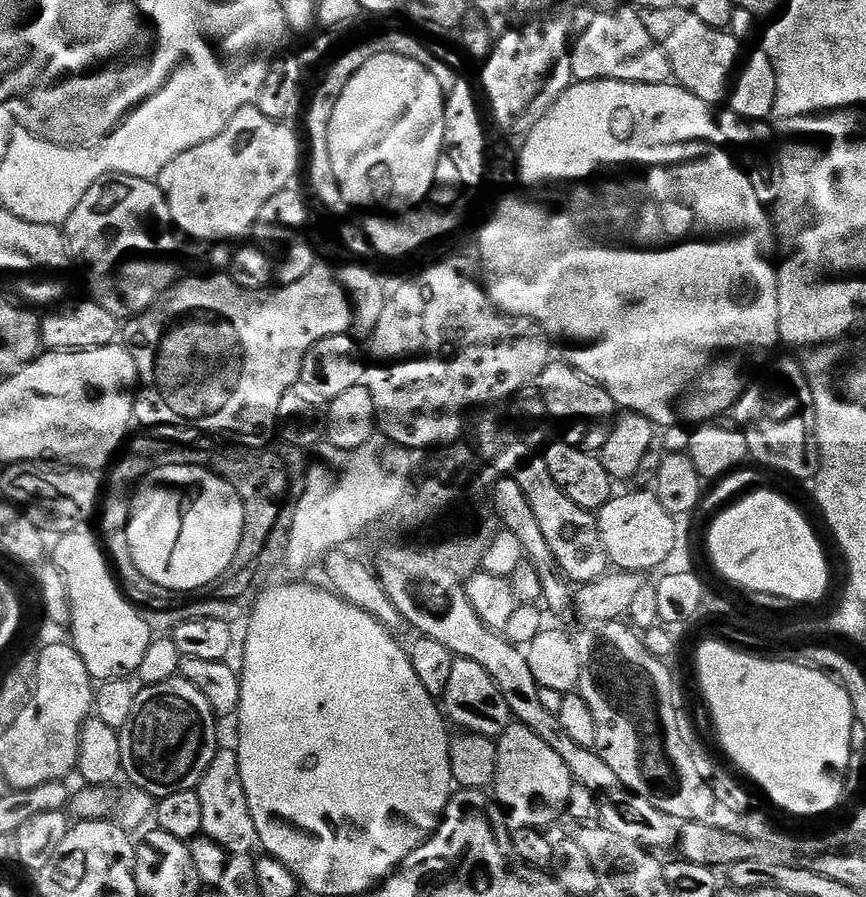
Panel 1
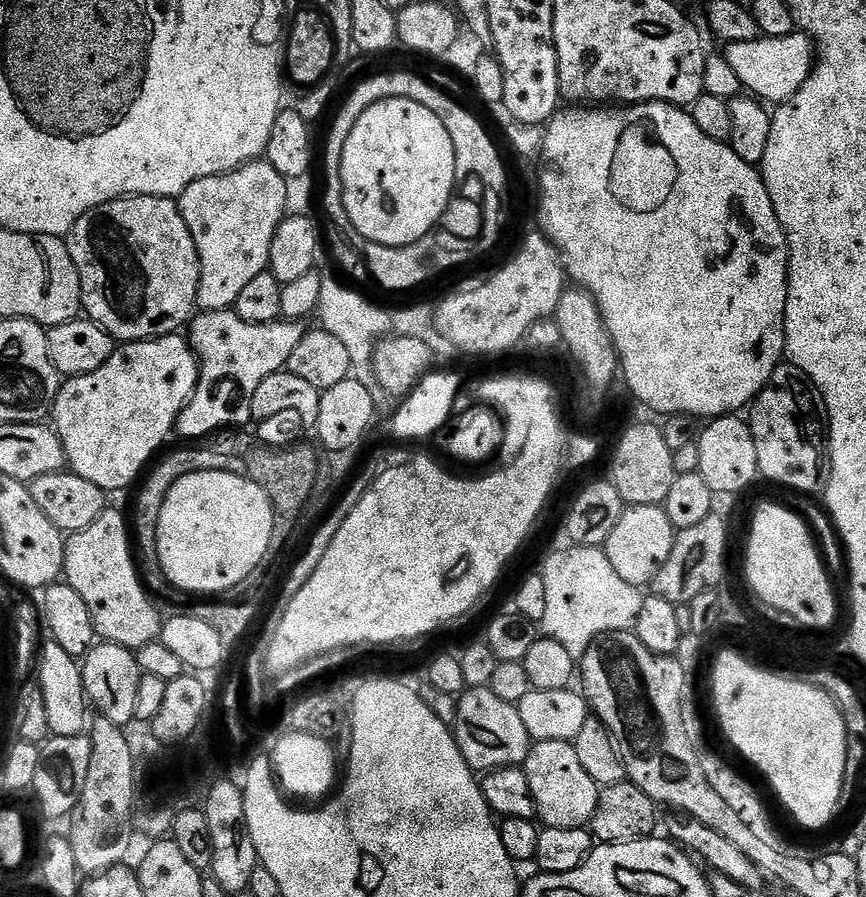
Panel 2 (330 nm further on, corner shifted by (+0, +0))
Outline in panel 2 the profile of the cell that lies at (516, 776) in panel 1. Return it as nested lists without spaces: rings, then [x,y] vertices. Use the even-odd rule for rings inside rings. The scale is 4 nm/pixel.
[[[537,740],[522,767],[526,782],[530,782],[530,794],[536,803],[536,816],[543,827],[583,828],[591,825],[592,815],[598,806],[600,788],[582,767],[575,743]]]

